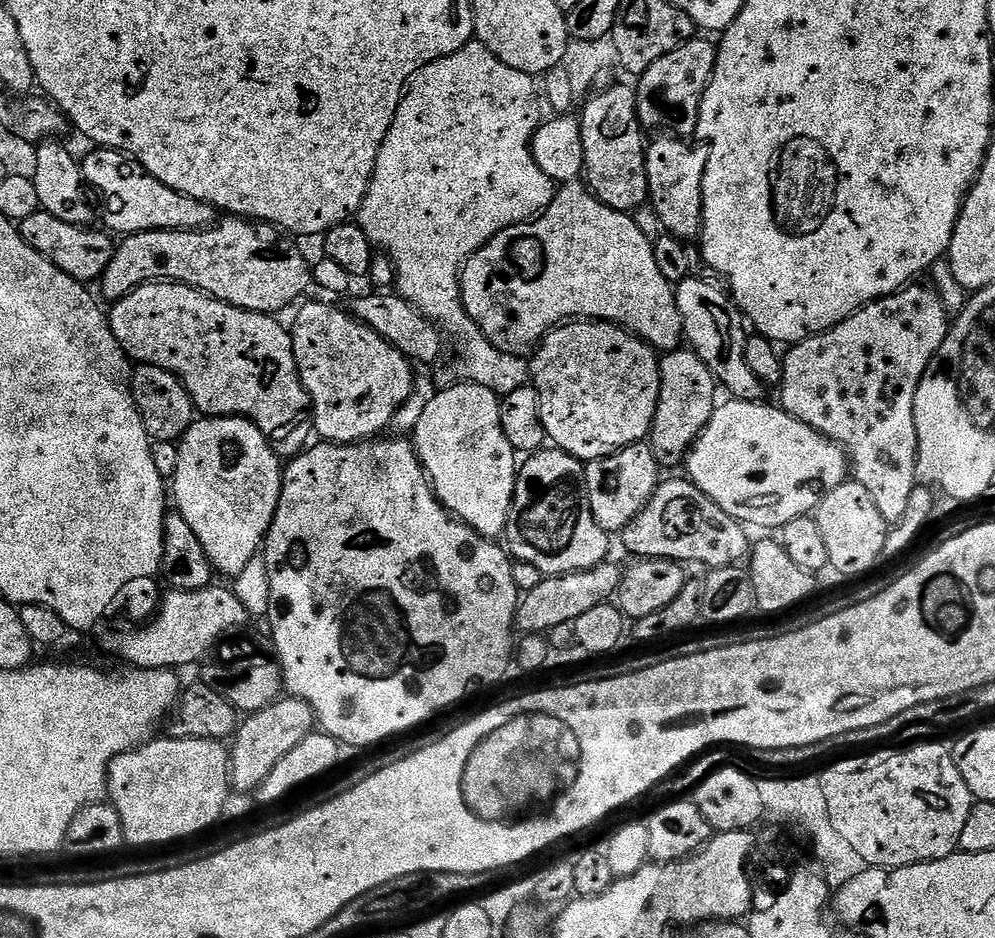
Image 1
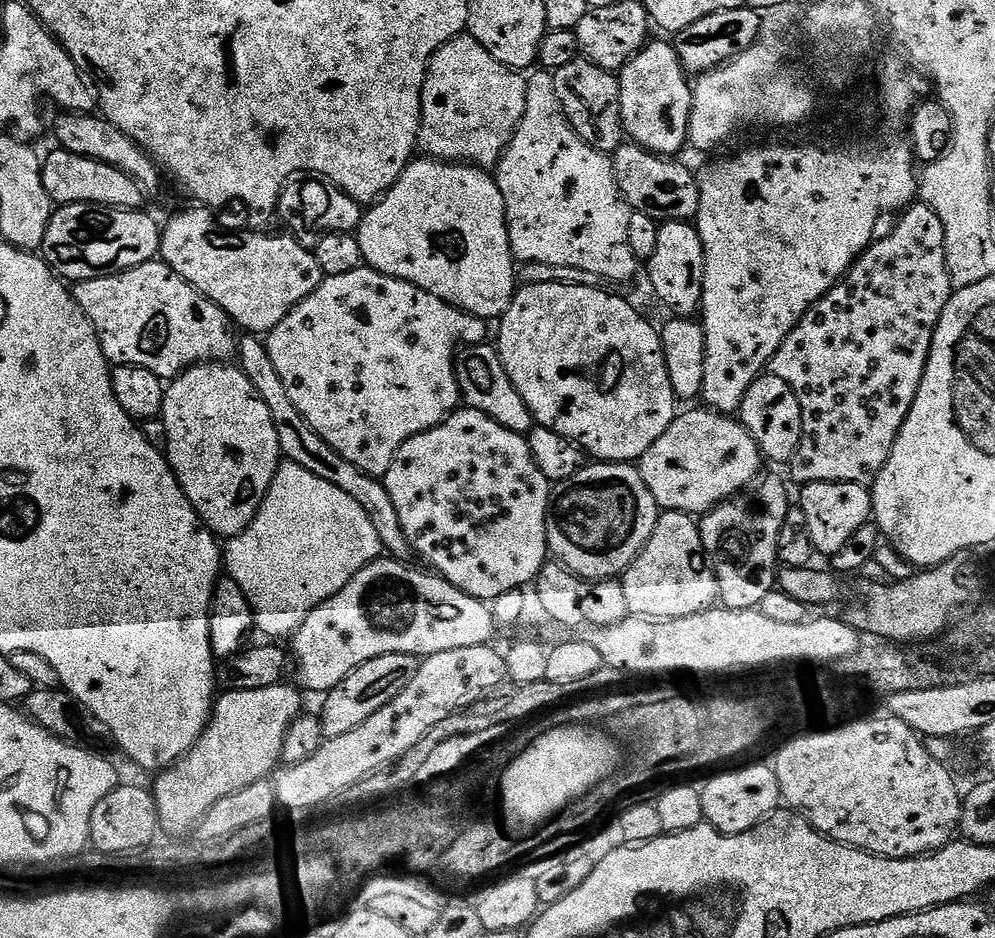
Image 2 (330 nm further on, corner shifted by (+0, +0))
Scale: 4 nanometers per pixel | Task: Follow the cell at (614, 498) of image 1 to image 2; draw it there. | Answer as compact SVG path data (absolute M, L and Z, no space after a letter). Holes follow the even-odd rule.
M592 462L580 469L578 474L574 474L568 480L563 480L561 484L555 485L550 492L550 503L548 505L548 551L559 563L563 564L569 572L580 576L583 580L610 580L623 574L631 564L636 561L636 556L646 546L650 534L654 534L656 520L659 518L662 509L656 503L654 494L646 486L642 478L639 467L628 462Z

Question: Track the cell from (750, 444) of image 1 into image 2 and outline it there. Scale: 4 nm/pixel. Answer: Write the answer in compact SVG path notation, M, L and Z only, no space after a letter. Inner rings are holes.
M707 406L699 407L693 412L681 411L666 434L638 461L642 478L661 509L689 514L710 512L717 504L745 491L761 475L760 451L739 419L713 412Z

